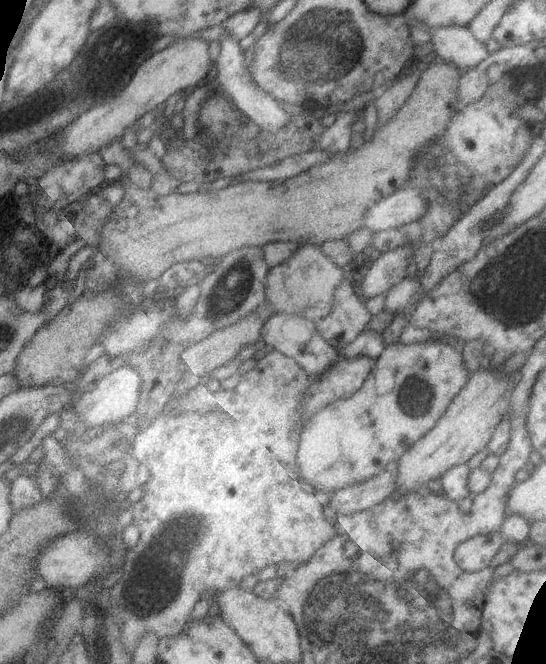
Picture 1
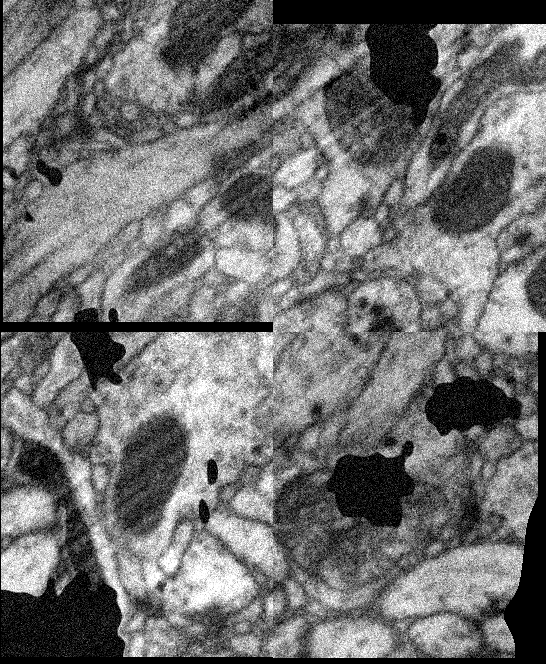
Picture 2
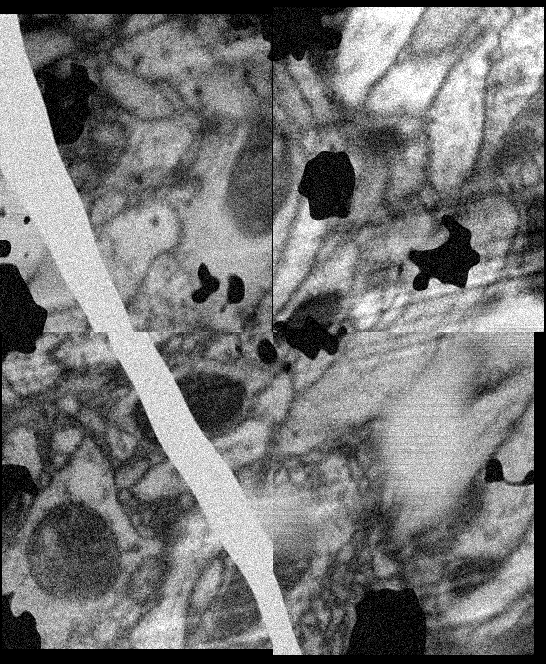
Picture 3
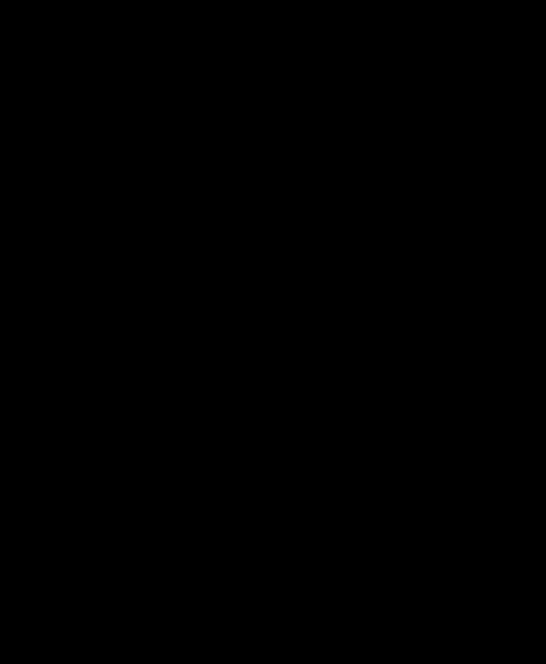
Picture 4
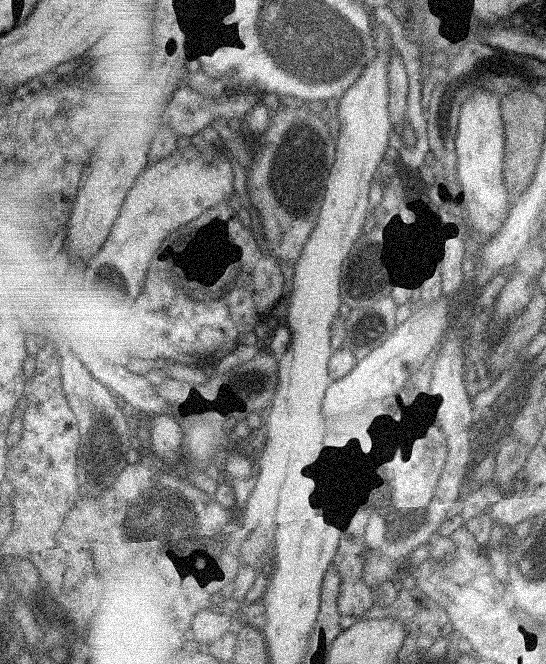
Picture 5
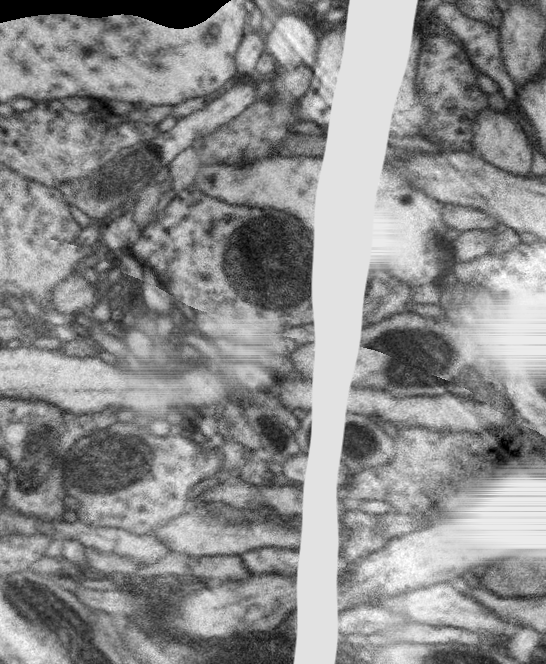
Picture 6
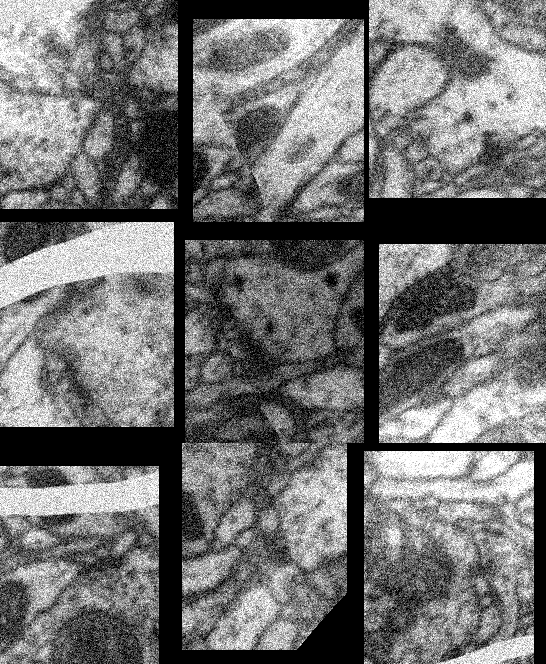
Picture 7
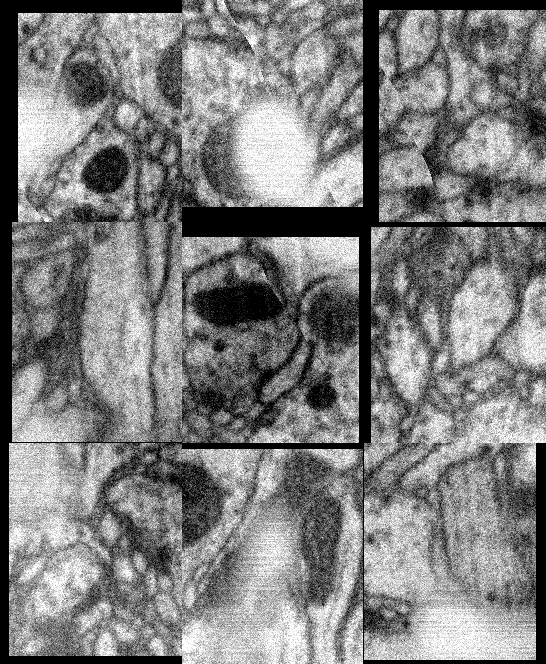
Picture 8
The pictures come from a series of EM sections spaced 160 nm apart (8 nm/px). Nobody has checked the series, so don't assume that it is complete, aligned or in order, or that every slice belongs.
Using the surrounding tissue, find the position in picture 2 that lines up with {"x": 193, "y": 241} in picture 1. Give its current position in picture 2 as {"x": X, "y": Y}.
{"x": 138, "y": 192}

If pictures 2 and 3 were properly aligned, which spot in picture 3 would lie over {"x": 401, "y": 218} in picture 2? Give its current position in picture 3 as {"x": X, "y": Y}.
{"x": 33, "y": 457}

